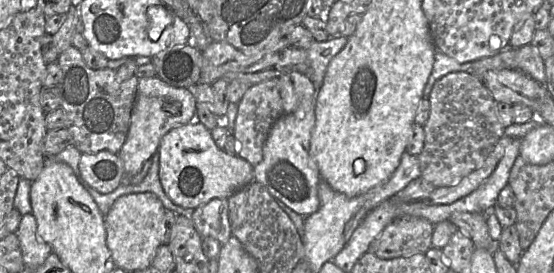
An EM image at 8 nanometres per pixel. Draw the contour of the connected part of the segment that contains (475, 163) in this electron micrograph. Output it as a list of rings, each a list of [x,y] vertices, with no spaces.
[[[452,72],[437,80],[431,90],[429,102],[430,116],[423,126],[424,147],[418,156],[421,177],[436,188],[457,185],[463,178],[483,166],[499,139],[504,136],[497,102],[481,78],[466,72]]]

